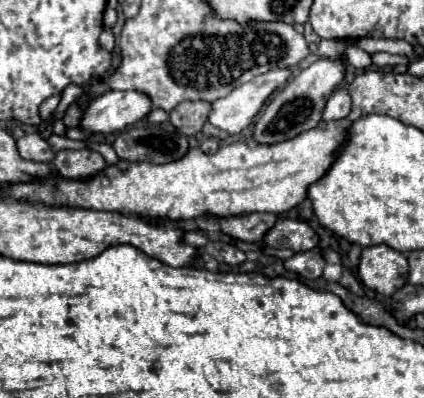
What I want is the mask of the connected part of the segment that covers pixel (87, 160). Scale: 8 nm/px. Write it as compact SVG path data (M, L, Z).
M61 150L55 154L53 166L67 180L87 180L105 170L107 162L93 150Z

